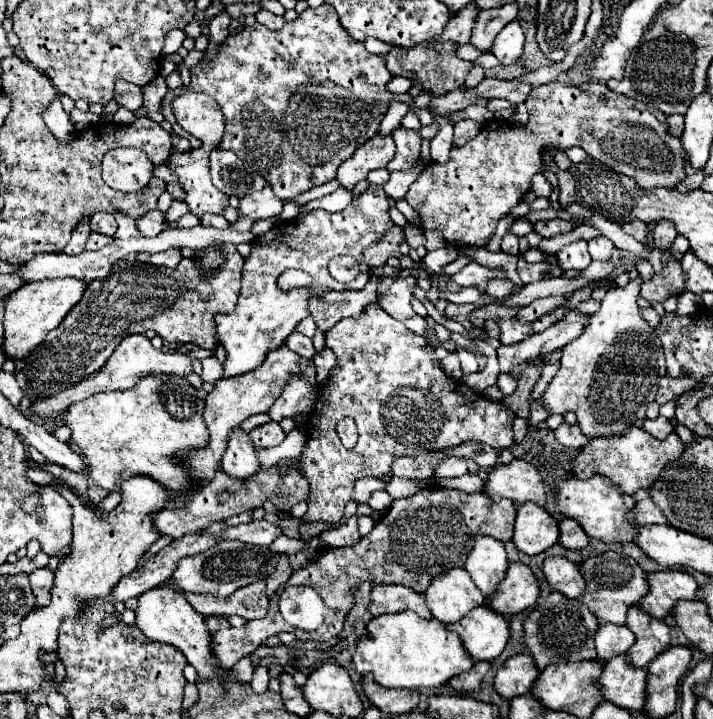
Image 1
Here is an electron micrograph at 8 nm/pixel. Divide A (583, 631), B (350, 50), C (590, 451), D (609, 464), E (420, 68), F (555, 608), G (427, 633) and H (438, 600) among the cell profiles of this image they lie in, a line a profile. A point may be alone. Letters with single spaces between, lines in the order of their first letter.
A F
B
C D
E
G
H

